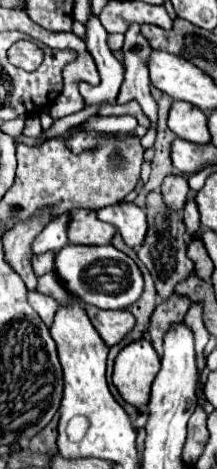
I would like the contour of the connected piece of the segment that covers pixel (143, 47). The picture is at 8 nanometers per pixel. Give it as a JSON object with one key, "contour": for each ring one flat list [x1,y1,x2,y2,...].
{"contour":[[131,25,131,29,125,33,125,45,123,45,125,81,121,85,117,103,123,105,129,101,137,101,149,119,149,127,155,127,157,103,149,93,149,73,147,73,147,57,151,51,153,49,141,35,139,25]]}

